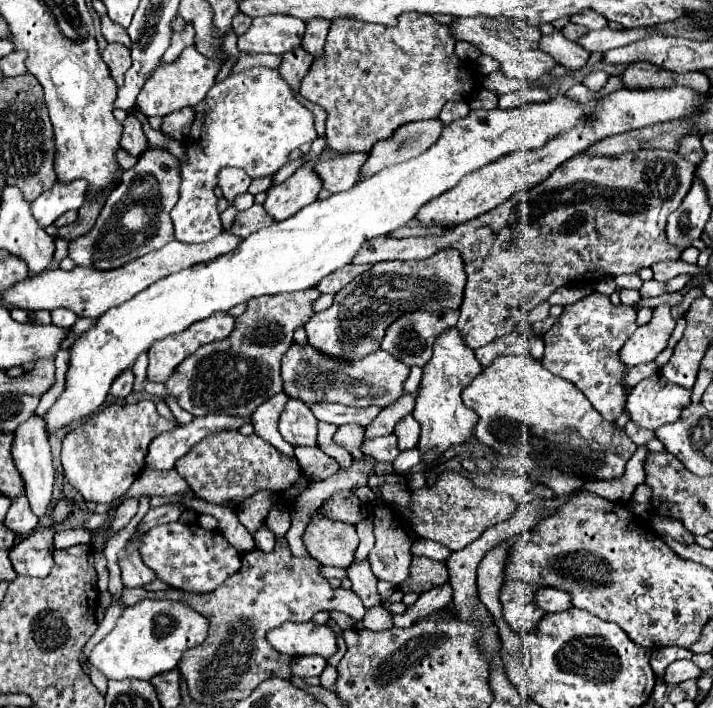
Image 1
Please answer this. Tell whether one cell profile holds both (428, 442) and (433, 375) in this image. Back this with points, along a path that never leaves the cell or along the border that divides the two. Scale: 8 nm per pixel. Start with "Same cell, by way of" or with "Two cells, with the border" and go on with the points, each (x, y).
Same cell, by way of (434, 439)

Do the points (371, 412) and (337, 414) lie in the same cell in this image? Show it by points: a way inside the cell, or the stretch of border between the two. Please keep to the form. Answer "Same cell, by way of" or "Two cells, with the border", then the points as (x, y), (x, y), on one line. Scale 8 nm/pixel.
Same cell, by way of (353, 417)

